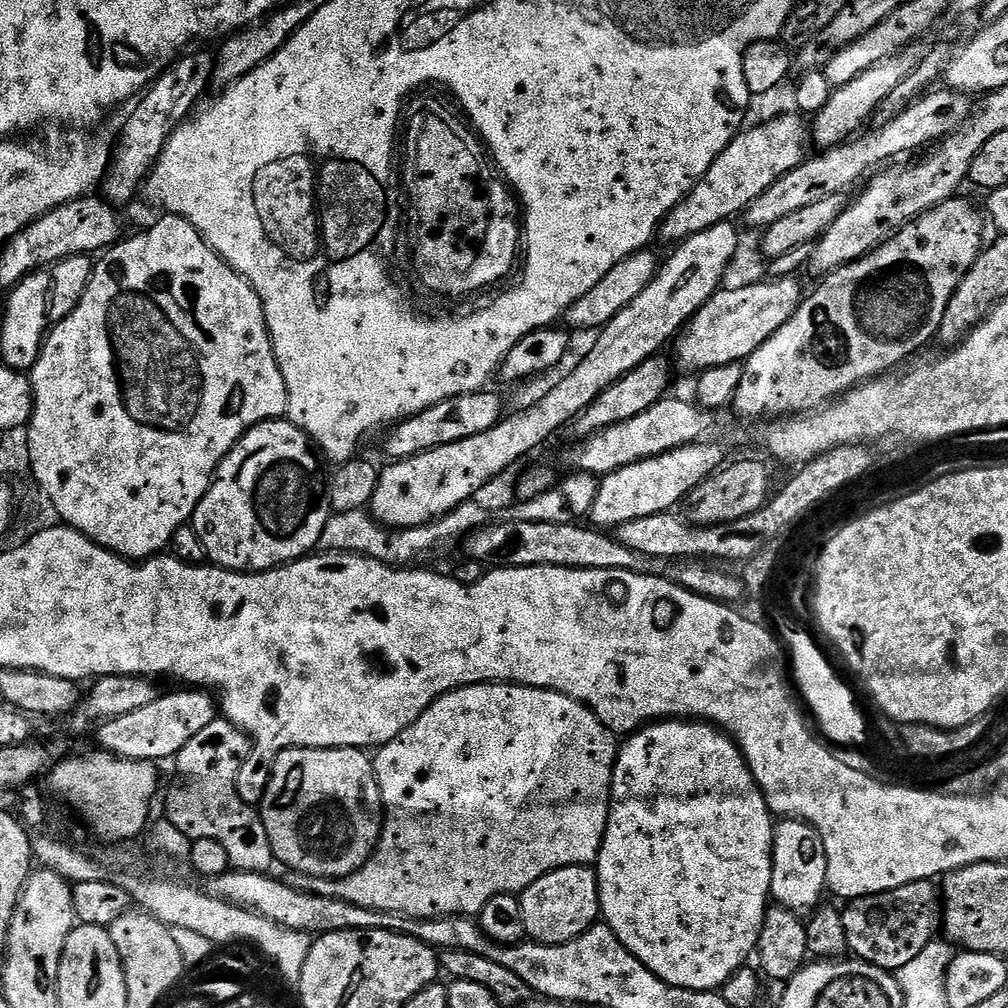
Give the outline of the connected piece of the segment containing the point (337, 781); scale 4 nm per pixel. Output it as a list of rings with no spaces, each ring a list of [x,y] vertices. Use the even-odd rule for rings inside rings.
[[[288,748],[278,754],[260,801],[258,811],[264,820],[275,859],[301,876],[341,880],[360,869],[380,843],[382,801],[374,760],[367,751],[358,748]]]

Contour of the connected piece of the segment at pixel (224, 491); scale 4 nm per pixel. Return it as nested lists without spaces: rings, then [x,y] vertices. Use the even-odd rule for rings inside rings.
[[[287,418],[263,420],[261,424],[254,425],[224,455],[224,461],[216,468],[216,475],[212,478],[212,485],[208,488],[208,493],[204,495],[202,502],[196,507],[196,513],[192,515],[190,527],[198,534],[198,538],[202,538],[205,557],[213,565],[227,568],[234,572],[266,572],[269,568],[278,568],[281,564],[291,564],[293,560],[299,560],[309,555],[319,545],[323,528],[326,526],[330,515],[330,509],[326,503],[326,476],[320,473],[320,464],[316,461],[315,455],[317,456],[317,453],[309,441],[308,435],[298,426],[294,426],[291,420]]]

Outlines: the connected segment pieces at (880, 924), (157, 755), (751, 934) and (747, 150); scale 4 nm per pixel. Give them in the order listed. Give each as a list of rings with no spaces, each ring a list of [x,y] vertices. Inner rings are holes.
[[[919,880],[906,886],[898,886],[889,892],[870,894],[851,901],[842,912],[842,926],[846,926],[851,955],[893,974],[906,966],[906,962],[918,958],[918,954],[922,954],[922,950],[926,950],[926,946],[933,943],[935,936],[932,935],[938,932],[942,924],[942,896],[937,885],[936,888],[934,885],[932,880]]]
[[[184,686],[181,692],[165,691],[154,702],[141,706],[122,718],[105,720],[95,729],[96,740],[103,751],[123,760],[149,762],[171,761],[190,738],[197,736],[210,722],[218,717],[218,700],[211,691]]]
[[[673,718],[653,722],[639,732],[631,733],[625,740],[628,741],[619,745],[616,754],[616,765],[612,771],[612,806],[608,810],[608,825],[600,847],[600,857],[594,865],[596,881],[600,887],[600,915],[603,923],[614,930],[622,946],[626,946],[626,950],[630,950],[630,954],[634,954],[634,958],[646,965],[659,980],[665,980],[675,988],[689,988],[695,992],[719,990],[739,968],[749,963],[756,951],[764,915],[770,907],[774,817],[762,790],[752,777],[740,747],[719,728],[707,722]]]
[[[799,115],[796,116],[780,116],[777,120],[768,120],[765,124],[758,125],[757,128],[745,127],[737,132],[735,138],[730,142],[730,146],[726,146],[726,150],[722,150],[722,154],[718,154],[718,158],[714,158],[708,173],[692,186],[679,205],[674,206],[674,210],[670,210],[664,217],[658,229],[659,239],[669,240],[669,245],[675,246],[710,226],[739,217],[744,208],[750,206],[750,202],[754,202],[754,198],[758,194],[762,194],[762,190],[768,190],[774,182],[778,182],[778,178],[782,178],[782,174],[798,167],[800,161],[806,156],[806,151],[804,152],[806,124],[799,120],[799,118],[801,119]]]

